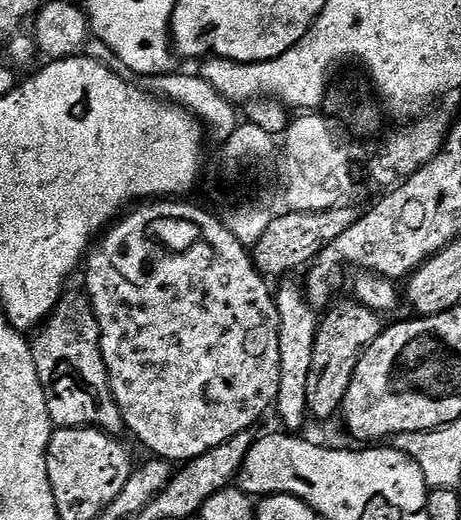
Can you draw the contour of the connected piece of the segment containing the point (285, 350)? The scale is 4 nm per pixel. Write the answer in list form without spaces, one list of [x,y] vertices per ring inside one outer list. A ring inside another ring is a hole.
[[[285,280],[276,289],[275,297],[278,306],[278,349],[281,361],[281,379],[278,383],[278,398],[275,412],[279,414],[280,424],[288,433],[297,434],[305,424],[308,411],[308,380],[310,363],[313,362],[313,342],[318,328],[319,316],[316,309],[308,303],[306,293],[293,283]]]

